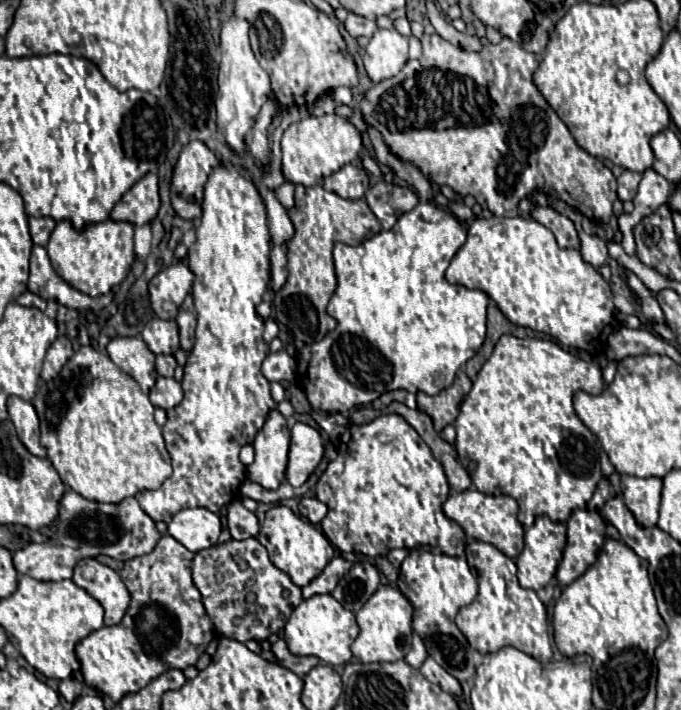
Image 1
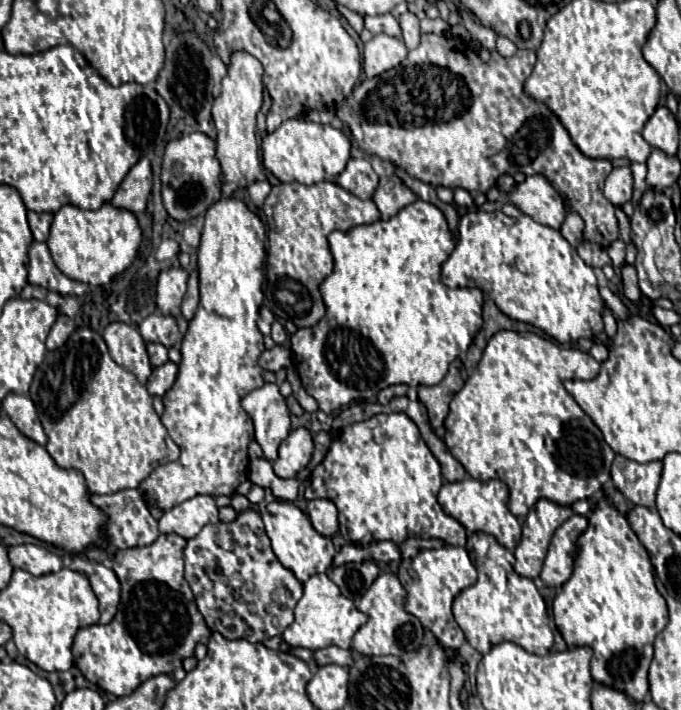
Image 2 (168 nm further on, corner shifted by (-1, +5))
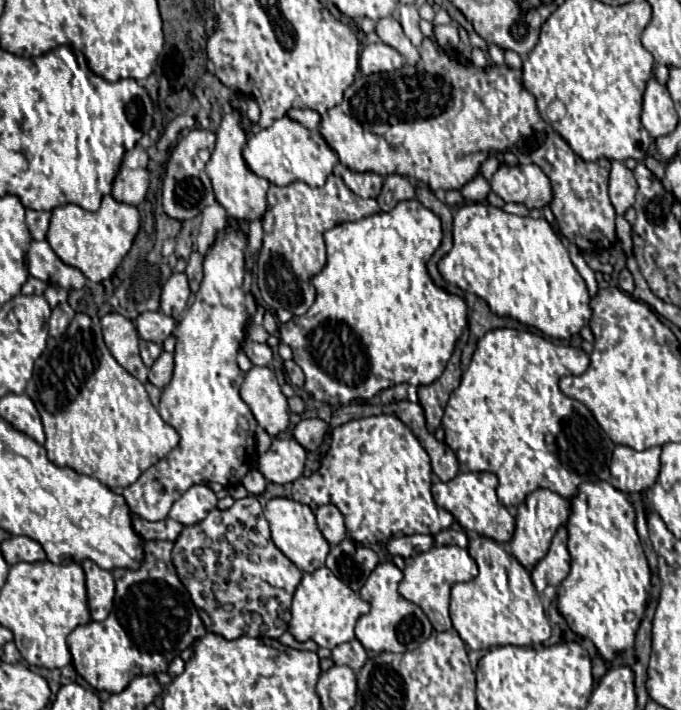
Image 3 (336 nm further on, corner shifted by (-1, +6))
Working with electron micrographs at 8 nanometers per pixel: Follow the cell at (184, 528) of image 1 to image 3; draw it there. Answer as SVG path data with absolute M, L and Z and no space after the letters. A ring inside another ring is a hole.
M191 486L171 508L169 518L181 522L183 526L193 526L201 522L217 506L217 496L207 486Z

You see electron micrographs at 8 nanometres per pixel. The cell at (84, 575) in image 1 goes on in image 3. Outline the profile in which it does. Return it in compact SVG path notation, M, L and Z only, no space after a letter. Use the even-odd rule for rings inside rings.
M83 560L81 566L87 578L87 600L89 600L91 618L95 622L103 622L113 606L113 596L115 596L113 576L109 570L99 568L91 560Z

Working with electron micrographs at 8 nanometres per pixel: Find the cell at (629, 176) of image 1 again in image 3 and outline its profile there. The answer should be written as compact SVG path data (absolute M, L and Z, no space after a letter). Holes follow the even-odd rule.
M613 160L609 176L609 198L617 214L625 214L625 210L633 206L635 192L637 192L637 182L633 172L625 166L625 162Z

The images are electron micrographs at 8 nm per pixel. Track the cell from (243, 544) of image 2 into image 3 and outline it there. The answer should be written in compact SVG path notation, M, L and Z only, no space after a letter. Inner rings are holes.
M255 496L235 500L229 510L211 510L209 516L193 526L185 526L173 546L173 564L185 588L197 606L199 616L209 632L221 634L227 640L241 636L279 638L291 620L291 600L301 582L303 572L271 542L269 524Z

